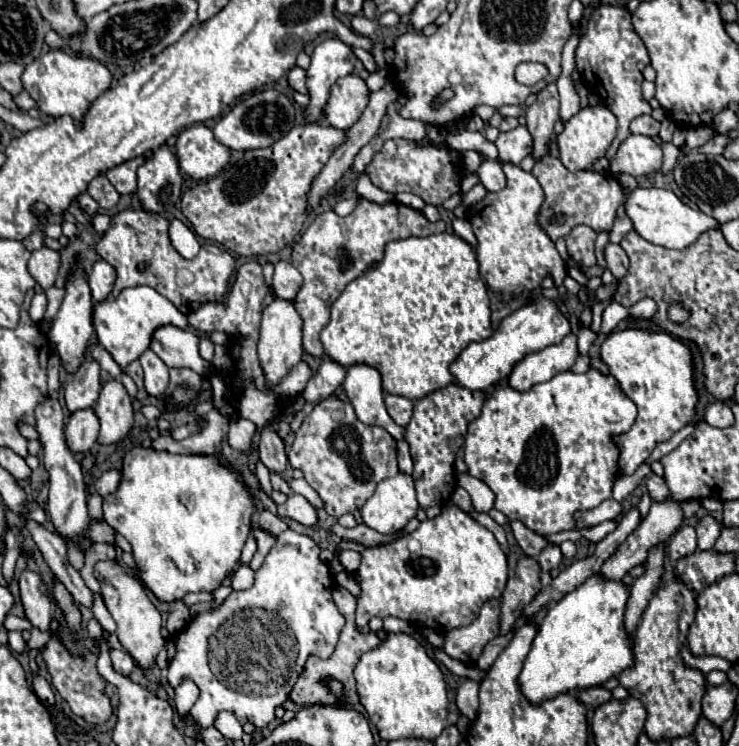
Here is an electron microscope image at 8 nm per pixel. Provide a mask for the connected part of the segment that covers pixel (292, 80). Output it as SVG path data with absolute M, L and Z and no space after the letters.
M292 67L288 73L288 83L294 91L306 93L306 71L300 67Z

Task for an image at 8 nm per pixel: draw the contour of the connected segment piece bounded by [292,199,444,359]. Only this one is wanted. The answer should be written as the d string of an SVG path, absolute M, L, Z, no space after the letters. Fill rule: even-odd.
M360 199L354 213L340 217L334 211L320 213L310 227L300 235L300 241L292 251L292 265L304 277L304 283L294 299L294 307L304 321L304 349L316 359L324 359L324 345L320 341L320 331L330 321L330 307L340 297L342 289L362 277L372 265L378 265L384 257L384 247L390 241L400 241L408 237L428 237L432 233L444 231L444 221L436 225L428 223L422 211L406 207L402 203L376 205ZM434 227L434 231L432 231Z

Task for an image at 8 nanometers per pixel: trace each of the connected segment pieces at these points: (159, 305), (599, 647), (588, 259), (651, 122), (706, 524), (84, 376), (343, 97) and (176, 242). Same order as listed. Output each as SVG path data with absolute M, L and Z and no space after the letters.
M148 285L128 287L116 299L110 297L94 307L94 329L98 335L98 343L114 357L114 361L122 369L126 369L146 349L150 349L154 331L164 325L174 325L174 327L186 329L188 319L172 305L172 301L168 301L164 295L160 295L158 291L154 291Z
M592 573L582 585L548 607L518 677L530 703L540 703L576 687L604 685L610 677L634 665L632 639L624 627L628 597L630 587L624 581L610 581Z
M578 225L570 231L570 235L566 237L566 245L568 245L568 253L572 259L576 259L578 263L582 263L584 267L592 267L597 264L595 255L595 243L597 232L592 231L586 225Z
M642 115L642 117L636 117L630 123L630 131L632 133L640 133L640 135L648 135L648 137L654 139L654 137L658 137L660 123L652 115Z
M704 515L696 523L696 535L698 535L698 549L712 549L720 535L720 525L712 515Z
M88 357L80 369L72 375L72 381L66 383L64 387L64 401L70 413L92 407L98 399L98 393L102 389L100 383L100 365L96 359Z
M346 75L338 79L330 89L326 105L326 121L336 129L350 129L364 113L370 99L370 91L358 75Z
M170 219L170 227L168 227L168 235L170 235L170 243L172 247L184 257L184 259L194 259L200 251L200 241L196 239L194 231L190 227L186 227L180 219Z

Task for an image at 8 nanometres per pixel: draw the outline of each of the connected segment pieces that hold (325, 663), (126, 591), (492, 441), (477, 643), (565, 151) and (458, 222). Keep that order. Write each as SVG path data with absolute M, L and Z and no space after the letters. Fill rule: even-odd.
M338 587L334 589L334 602L338 607L338 610L344 616L346 623L342 633L340 633L340 639L338 639L338 645L332 653L332 657L328 659L318 659L318 657L308 657L306 665L304 665L304 671L300 675L300 679L296 681L292 693L290 693L290 699L298 705L298 707L304 707L304 705L336 705L336 703L344 703L344 705L350 705L350 707L358 707L358 695L356 695L356 687L354 687L354 677L352 677L352 669L354 665L358 663L358 657L370 649L374 649L380 641L380 637L376 633L358 633L358 627L355 622L355 612L357 607L356 597ZM334 679L334 681L340 681L342 687L344 687L344 695L342 697L336 697L332 695L332 691L328 691L328 681Z
M98 561L94 567L94 577L100 583L102 599L118 625L116 635L118 635L120 643L124 645L124 649L132 655L132 659L140 667L150 667L156 661L156 655L160 653L160 649L166 645L166 639L160 635L160 627L162 627L160 613L154 607L154 603L150 601L146 589L142 587L142 583L136 577L132 577L116 561Z
M590 367L586 373L572 373L572 371L562 371L558 375L554 375L550 381L546 383L538 383L534 387L530 387L528 391L516 391L510 385L496 385L492 395L484 401L482 413L478 419L474 419L468 425L468 435L466 435L466 443L464 443L464 463L468 467L468 473L480 481L484 481L494 493L496 493L496 503L494 507L498 511L502 511L508 519L518 519L522 521L528 529L540 533L540 535L550 535L550 533L560 533L560 531L570 531L574 529L574 513L576 511L586 511L586 509L594 509L598 507L604 499L612 497L612 483L616 479L618 473L614 471L616 465L616 457L618 451L612 443L612 435L614 433L624 433L626 429L630 429L630 425L636 419L636 405L634 401L630 401L630 397L620 389L618 381L612 375L606 375L602 371L598 371L596 367Z
M486 601L474 623L446 633L444 653L466 665L476 665L484 647L498 637L498 613L500 601Z
M596 105L596 107L580 109L580 111L564 125L564 131L558 135L560 161L564 163L564 167L566 167L568 171L588 169L596 159L604 157L604 153L606 153L606 149L610 147L614 135L616 135L616 117L614 117L614 113L612 113L608 107Z
M454 219L452 221L452 227L454 227L454 233L458 235L458 237L462 237L466 243L470 243L472 247L476 245L476 237L474 237L474 233L472 233L472 227L470 227L470 223L466 221L466 219Z

